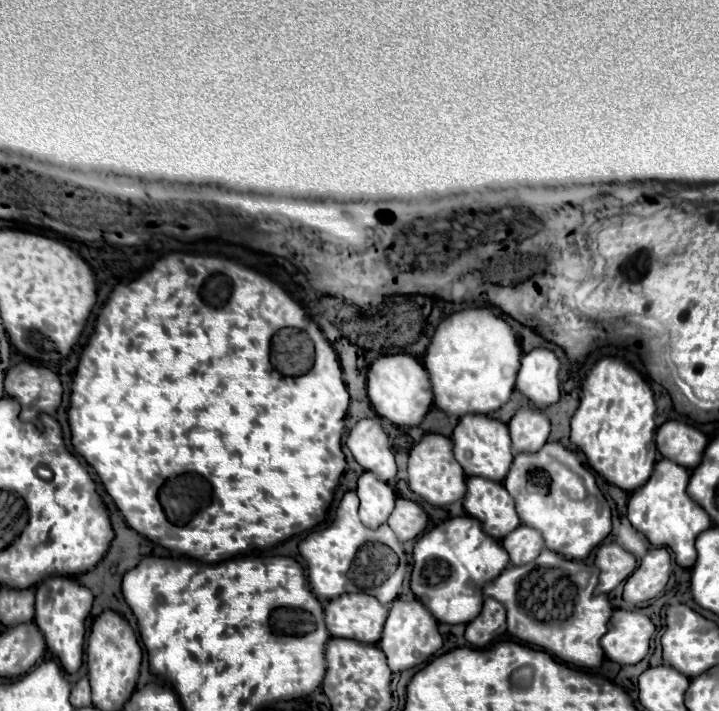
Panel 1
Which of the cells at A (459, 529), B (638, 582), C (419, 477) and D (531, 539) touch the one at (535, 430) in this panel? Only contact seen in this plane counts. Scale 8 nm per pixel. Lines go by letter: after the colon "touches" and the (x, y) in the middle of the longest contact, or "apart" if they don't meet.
A: apart
B: apart
C: apart
D: apart

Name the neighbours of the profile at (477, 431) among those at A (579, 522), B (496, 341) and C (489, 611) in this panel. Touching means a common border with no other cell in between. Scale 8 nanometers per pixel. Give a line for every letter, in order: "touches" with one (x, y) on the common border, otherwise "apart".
A: touches (509, 468)
B: touches (476, 413)
C: apart

